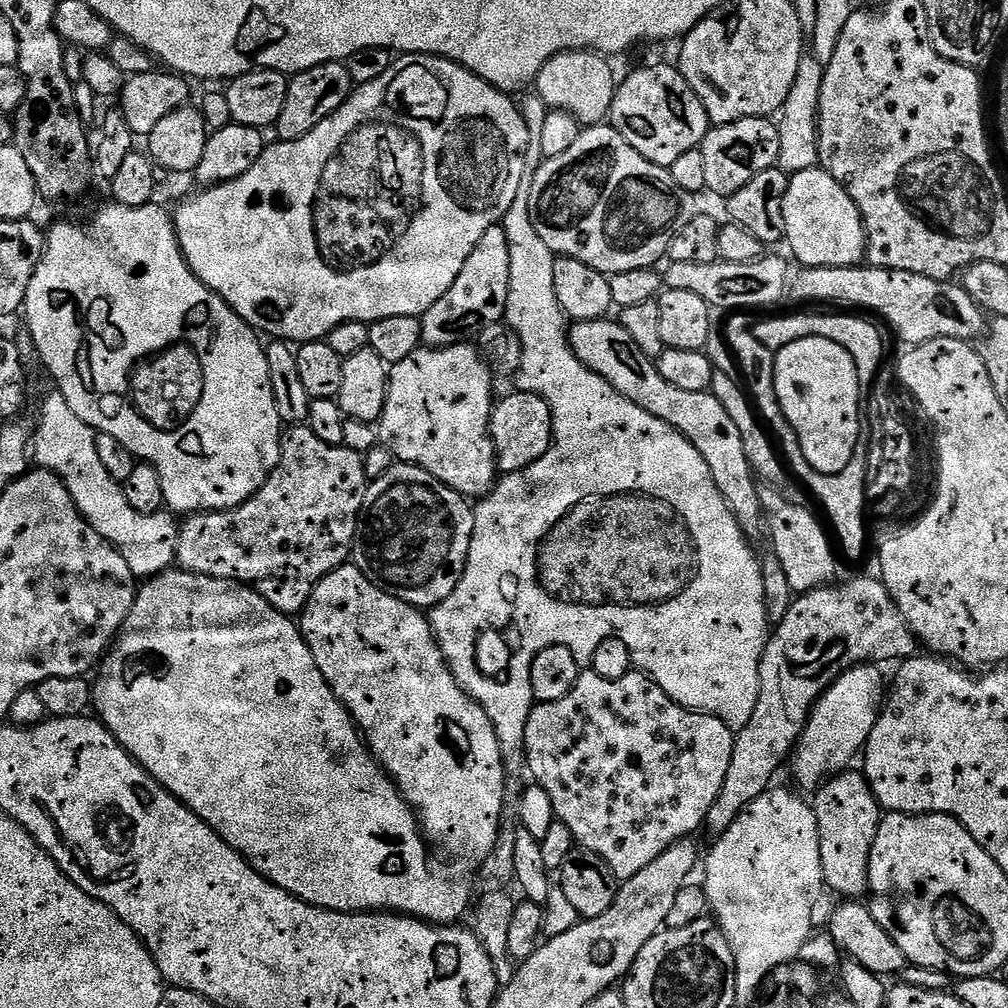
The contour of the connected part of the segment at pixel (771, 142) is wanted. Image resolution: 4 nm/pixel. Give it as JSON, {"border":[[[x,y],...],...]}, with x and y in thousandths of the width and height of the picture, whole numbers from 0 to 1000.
{"border":[[[753,115],[752,117],[736,117],[727,123],[716,123],[703,126],[696,144],[700,157],[701,189],[711,190],[715,196],[727,194],[740,181],[744,181],[752,173],[771,166],[774,161],[774,129],[765,118]]]}

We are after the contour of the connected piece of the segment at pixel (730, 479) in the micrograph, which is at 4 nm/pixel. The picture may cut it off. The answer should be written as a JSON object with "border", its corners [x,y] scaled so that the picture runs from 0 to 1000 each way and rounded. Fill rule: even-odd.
{"border":[[[607,315],[568,320],[563,326],[563,342],[581,364],[589,367],[598,377],[606,379],[622,397],[629,399],[629,403],[641,407],[641,411],[649,411],[649,415],[676,429],[694,447],[696,454],[700,454],[700,462],[704,462],[716,494],[738,525],[739,532],[749,534],[754,527],[759,527],[760,509],[754,497],[751,473],[740,454],[736,431],[724,411],[720,411],[720,403],[712,399],[705,387],[676,387],[661,379],[661,375],[657,375],[651,366],[650,356],[642,353],[637,343],[629,339],[627,332]]]}

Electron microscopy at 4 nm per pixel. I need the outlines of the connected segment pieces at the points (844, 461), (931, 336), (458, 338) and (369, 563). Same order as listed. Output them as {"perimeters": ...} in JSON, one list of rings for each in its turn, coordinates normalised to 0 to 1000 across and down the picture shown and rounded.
{"perimeters":[[[[796,335],[796,339],[784,339],[784,343],[773,346],[769,350],[768,387],[772,391],[772,399],[776,403],[776,411],[780,419],[792,431],[792,438],[796,438],[796,450],[800,450],[800,458],[812,466],[812,470],[831,470],[842,462],[852,437],[853,410],[853,372],[849,366],[847,355],[831,339],[823,339],[819,335]]],[[[853,262],[797,265],[789,271],[784,290],[794,298],[807,298],[810,304],[836,304],[841,308],[870,310],[879,320],[885,321],[886,327],[901,343],[918,341],[931,335],[968,339],[978,329],[978,311],[951,281],[915,276],[915,272],[903,272],[899,268]]],[[[499,225],[487,226],[478,234],[478,240],[462,256],[462,264],[450,276],[450,284],[419,314],[420,340],[427,345],[445,345],[448,341],[461,340],[487,321],[501,316],[500,309],[506,292],[506,244],[502,240]]],[[[393,458],[388,466],[379,470],[379,474],[366,479],[363,494],[359,498],[357,516],[353,520],[347,556],[379,586],[386,587],[399,597],[410,599],[412,603],[428,605],[446,593],[460,572],[469,530],[470,504],[461,493],[423,466],[410,460]]]]}

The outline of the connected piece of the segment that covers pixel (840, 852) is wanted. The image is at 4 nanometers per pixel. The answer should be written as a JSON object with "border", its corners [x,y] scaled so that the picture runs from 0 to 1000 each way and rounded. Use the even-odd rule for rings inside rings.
{"border":[[[838,764],[818,774],[808,790],[817,876],[837,889],[833,891],[853,891],[861,885],[864,843],[875,813],[873,797],[867,792],[861,773],[856,765],[845,765]]]}

